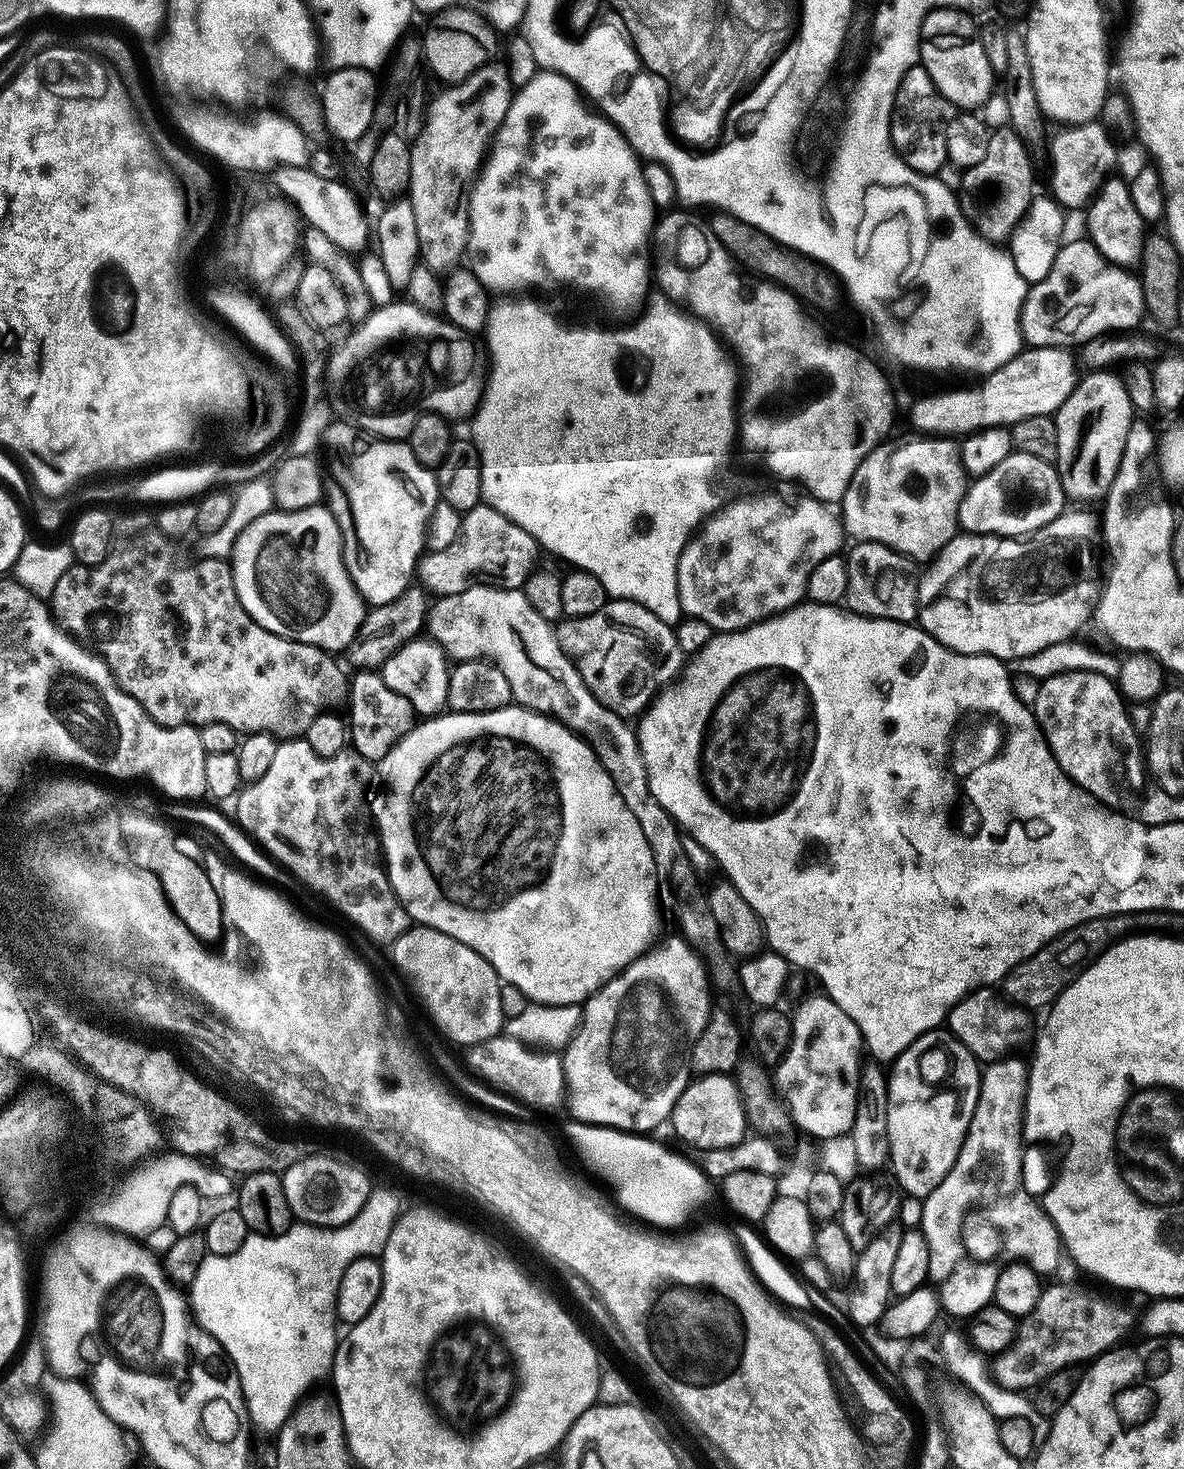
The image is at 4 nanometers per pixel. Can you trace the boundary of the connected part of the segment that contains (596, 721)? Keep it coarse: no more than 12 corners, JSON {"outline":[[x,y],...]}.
{"outline":[[519,588],[439,597],[426,632],[491,660],[513,701],[579,732],[638,818],[658,896],[694,948],[721,947],[685,837],[640,742]]}

